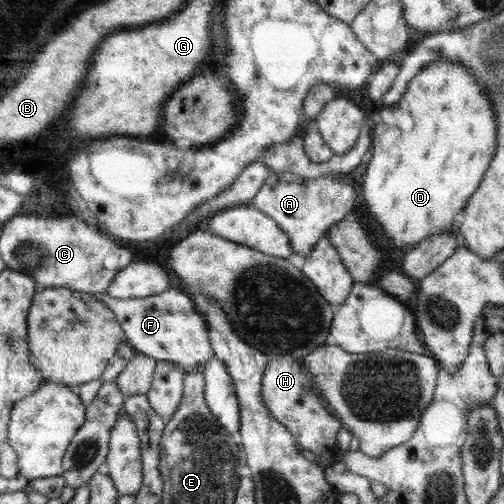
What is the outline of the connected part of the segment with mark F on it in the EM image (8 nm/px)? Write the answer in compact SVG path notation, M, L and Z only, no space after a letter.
M170 288L146 298L113 298L98 290L94 296L114 311L116 320L125 334L125 341L140 354L157 361L174 363L178 369L189 373L202 368L214 357L208 338L208 326L204 315L195 306L195 299L187 292Z

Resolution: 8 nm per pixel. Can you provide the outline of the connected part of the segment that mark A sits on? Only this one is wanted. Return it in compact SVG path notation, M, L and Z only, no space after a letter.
M270 172L260 191L254 196L252 208L270 216L275 224L290 238L290 248L294 254L306 255L316 247L318 240L339 220L350 217L354 206L359 203L360 187L354 186L354 181L342 178L320 176L313 180L303 178L292 172Z

